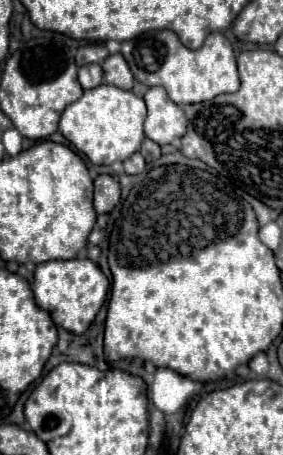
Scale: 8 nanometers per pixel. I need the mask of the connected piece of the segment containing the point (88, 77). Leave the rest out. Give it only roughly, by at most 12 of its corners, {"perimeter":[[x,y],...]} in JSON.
{"perimeter":[[100,64],[78,68],[84,90],[104,84]]}

